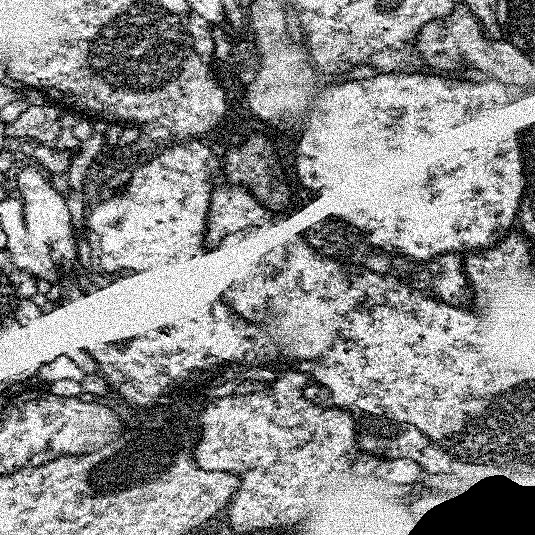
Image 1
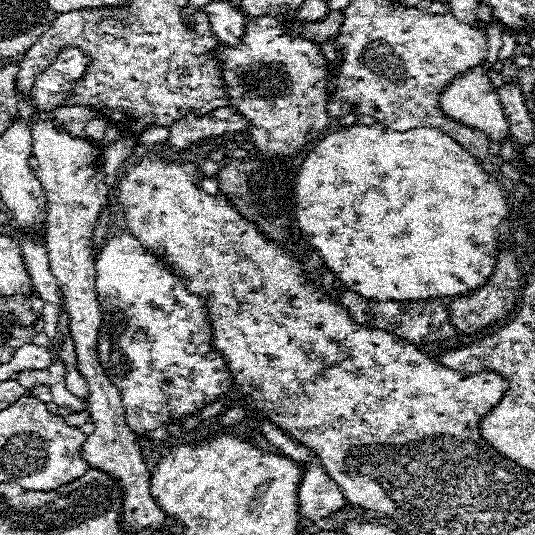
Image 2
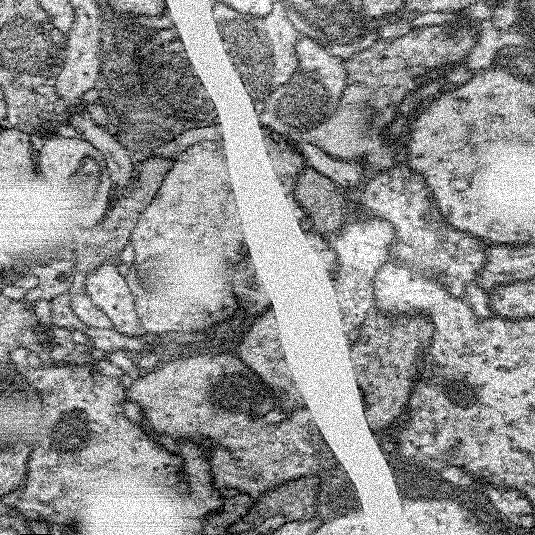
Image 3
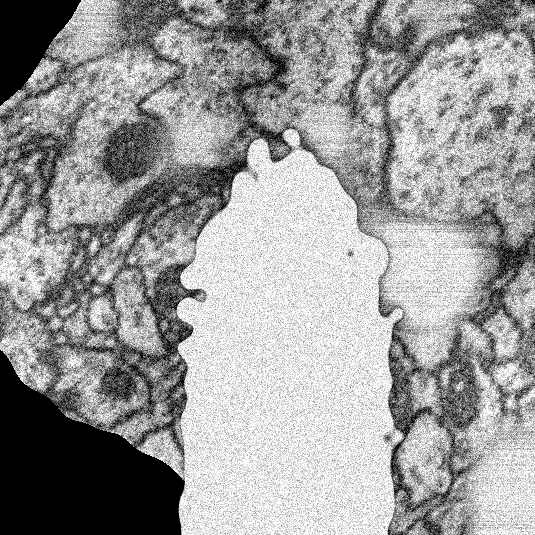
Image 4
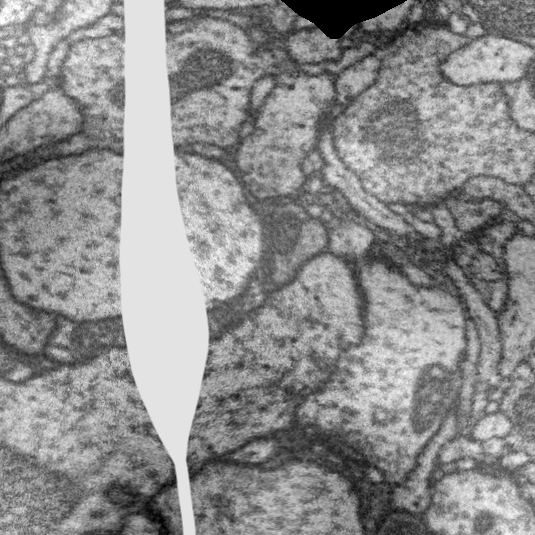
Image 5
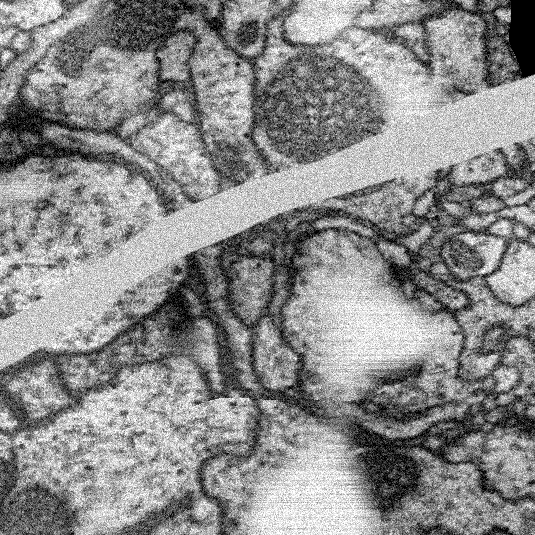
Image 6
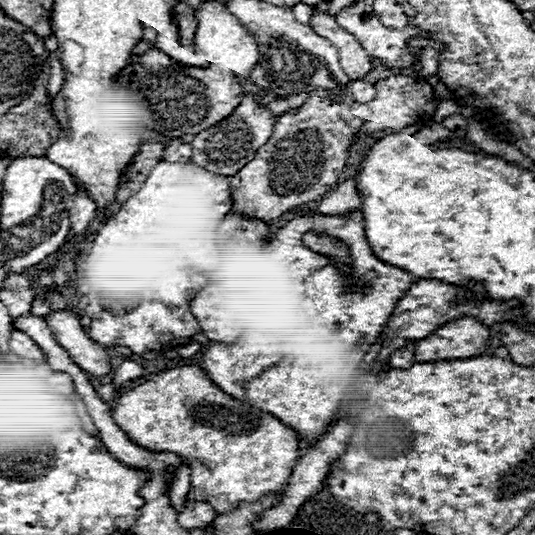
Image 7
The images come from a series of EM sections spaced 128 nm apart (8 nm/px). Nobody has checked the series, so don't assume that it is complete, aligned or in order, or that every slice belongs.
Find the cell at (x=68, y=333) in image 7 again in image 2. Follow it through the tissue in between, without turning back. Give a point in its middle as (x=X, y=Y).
(x=21, y=194)

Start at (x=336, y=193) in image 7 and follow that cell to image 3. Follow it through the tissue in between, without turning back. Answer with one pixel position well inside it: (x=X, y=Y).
(x=421, y=239)

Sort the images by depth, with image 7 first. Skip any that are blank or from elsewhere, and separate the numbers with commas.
7, 3, 4, 6, 1, 5, 2

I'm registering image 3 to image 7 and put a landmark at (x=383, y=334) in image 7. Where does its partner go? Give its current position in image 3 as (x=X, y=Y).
(x=455, y=298)

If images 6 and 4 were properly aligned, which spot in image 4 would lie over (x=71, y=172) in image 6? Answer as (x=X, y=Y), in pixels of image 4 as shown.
(x=498, y=188)

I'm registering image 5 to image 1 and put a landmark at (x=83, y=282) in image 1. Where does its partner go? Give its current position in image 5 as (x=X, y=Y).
(x=444, y=393)

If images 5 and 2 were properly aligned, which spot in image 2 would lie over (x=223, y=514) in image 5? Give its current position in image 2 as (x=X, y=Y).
(x=271, y=479)

